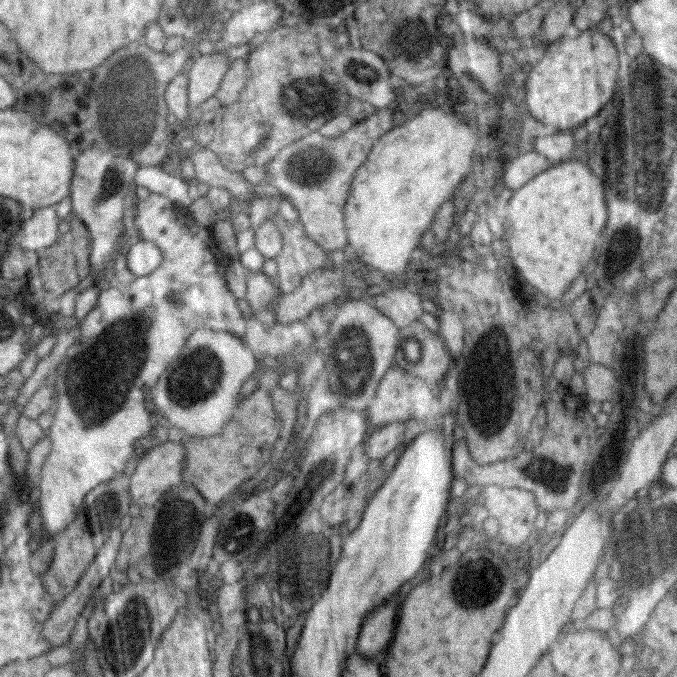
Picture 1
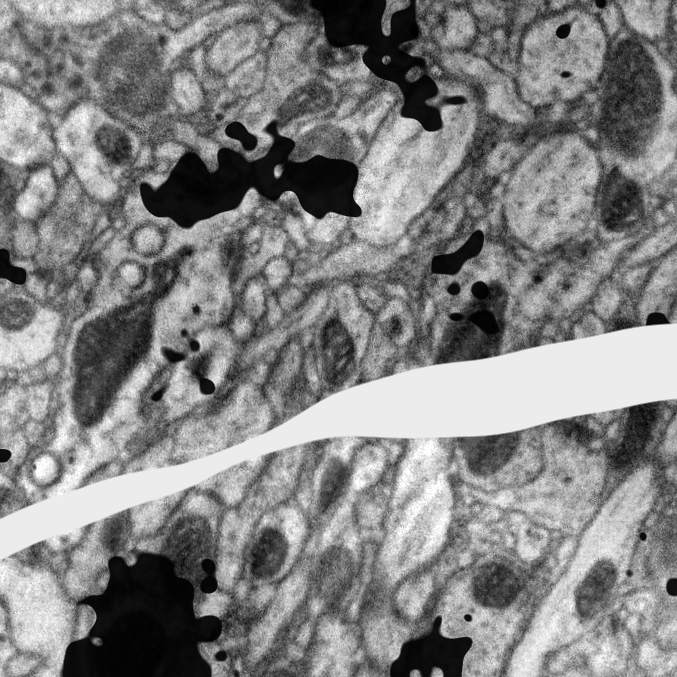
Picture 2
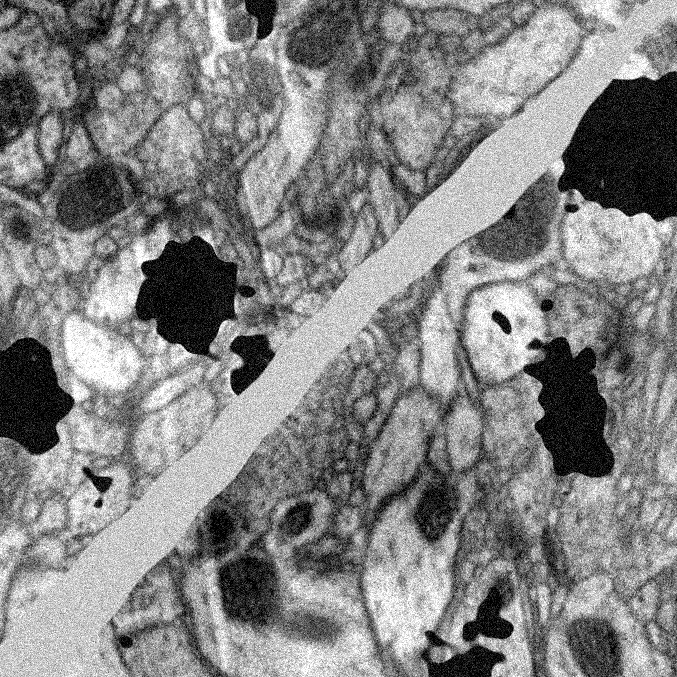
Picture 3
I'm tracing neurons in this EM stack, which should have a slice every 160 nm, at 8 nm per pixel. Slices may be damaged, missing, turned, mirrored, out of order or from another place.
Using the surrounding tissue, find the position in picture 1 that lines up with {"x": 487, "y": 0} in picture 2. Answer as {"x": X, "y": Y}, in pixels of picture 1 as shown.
{"x": 504, "y": 16}

